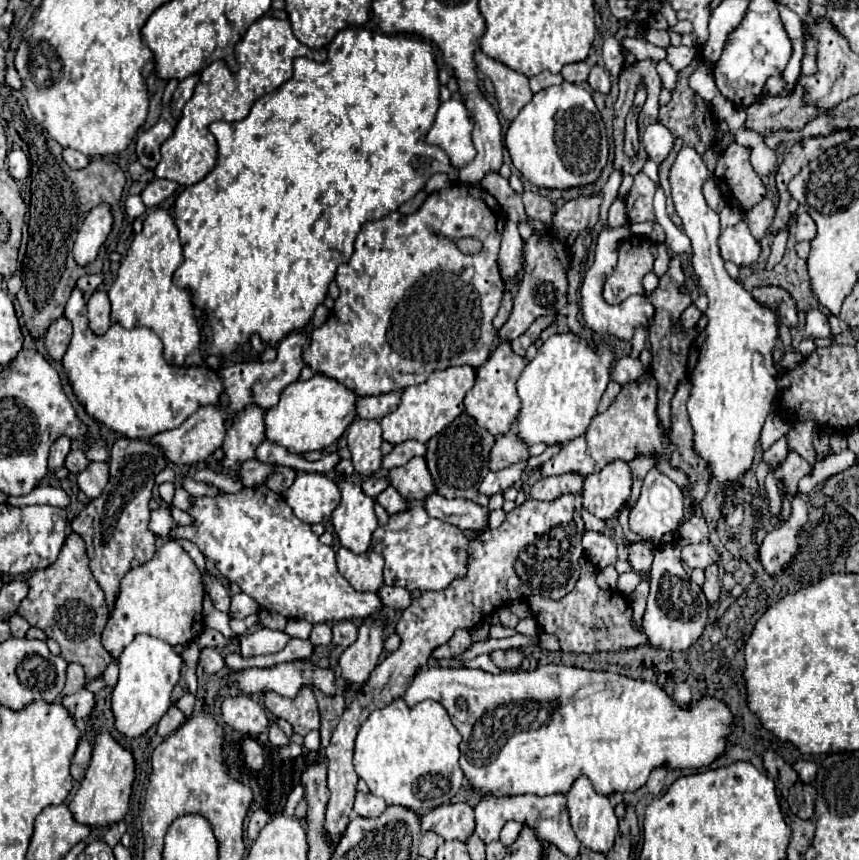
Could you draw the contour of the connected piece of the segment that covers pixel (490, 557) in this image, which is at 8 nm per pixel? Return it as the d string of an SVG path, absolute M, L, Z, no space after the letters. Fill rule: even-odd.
M566 494L554 502L528 498L506 516L500 528L492 532L488 530L478 540L470 542L466 576L456 578L446 590L424 592L402 612L396 624L396 632L402 638L400 648L374 668L368 682L344 710L326 748L330 800L326 806L324 834L328 840L336 842L344 834L354 806L358 774L352 766L352 754L356 734L366 718L374 710L400 698L408 688L410 678L426 664L432 650L446 644L458 628L474 628L482 622L478 618L492 614L494 608L506 606L512 600L528 600L532 594L560 600L570 594L580 578L580 558L584 556L582 510L582 494Z

